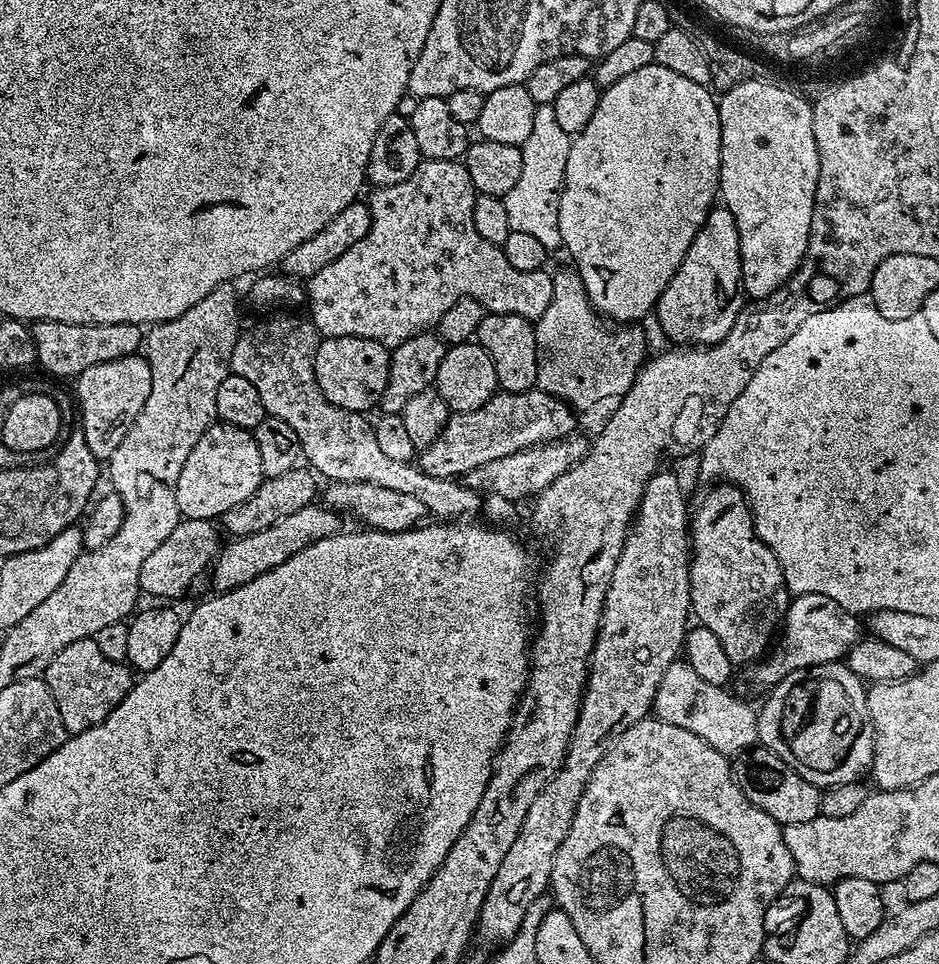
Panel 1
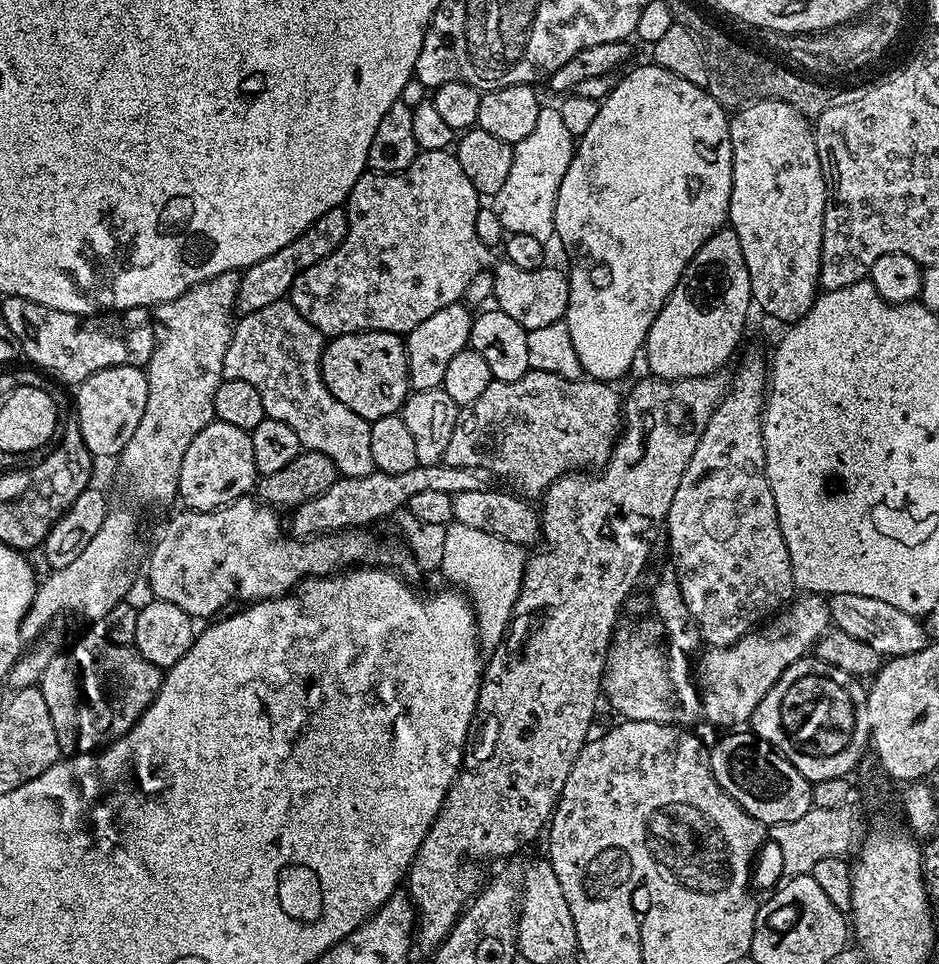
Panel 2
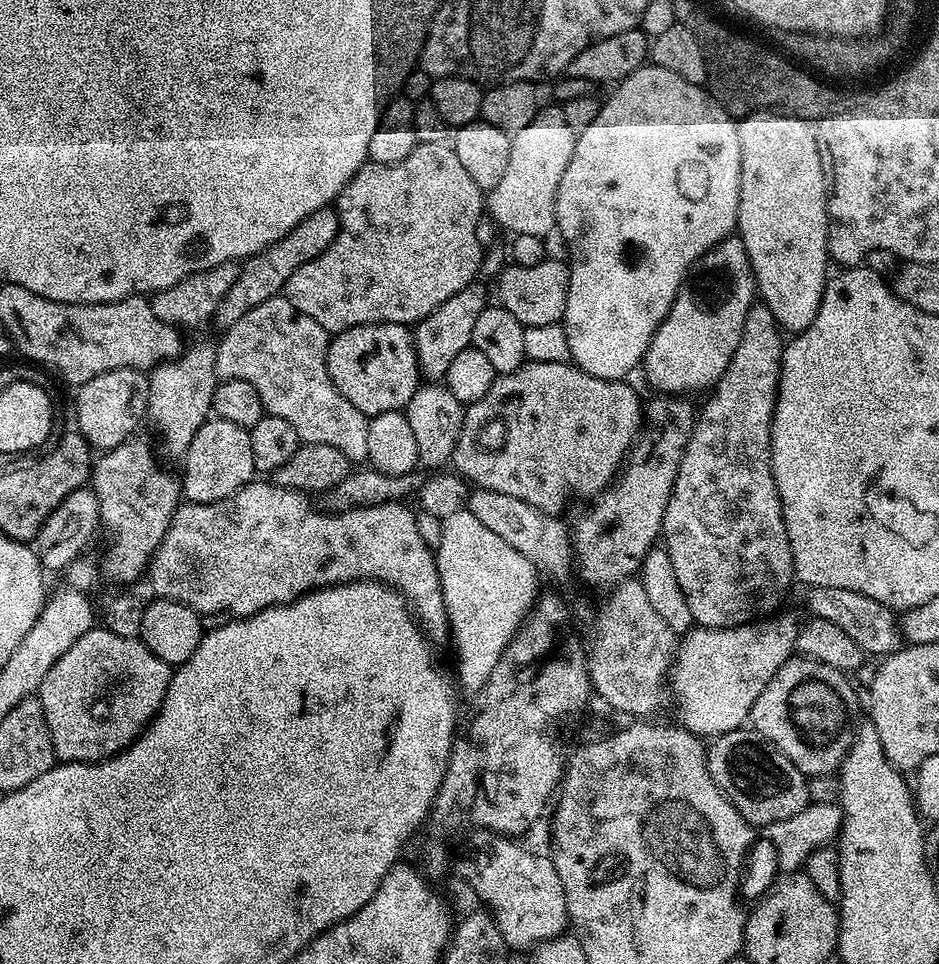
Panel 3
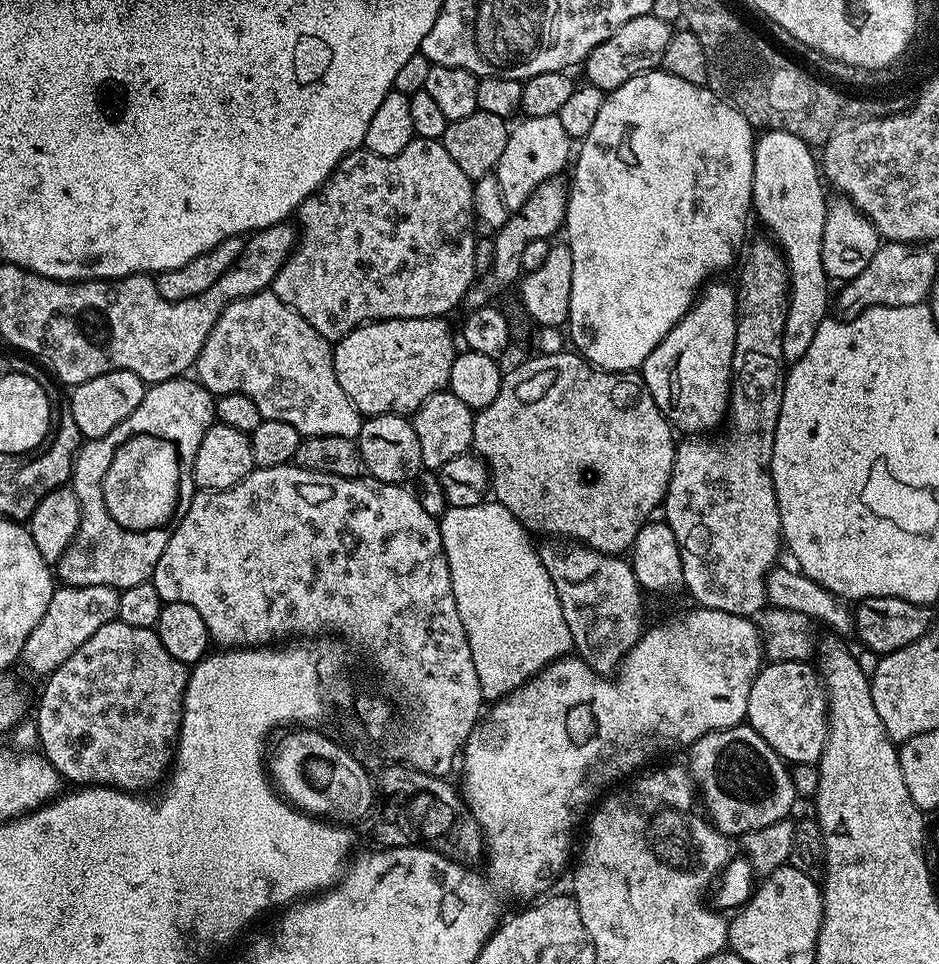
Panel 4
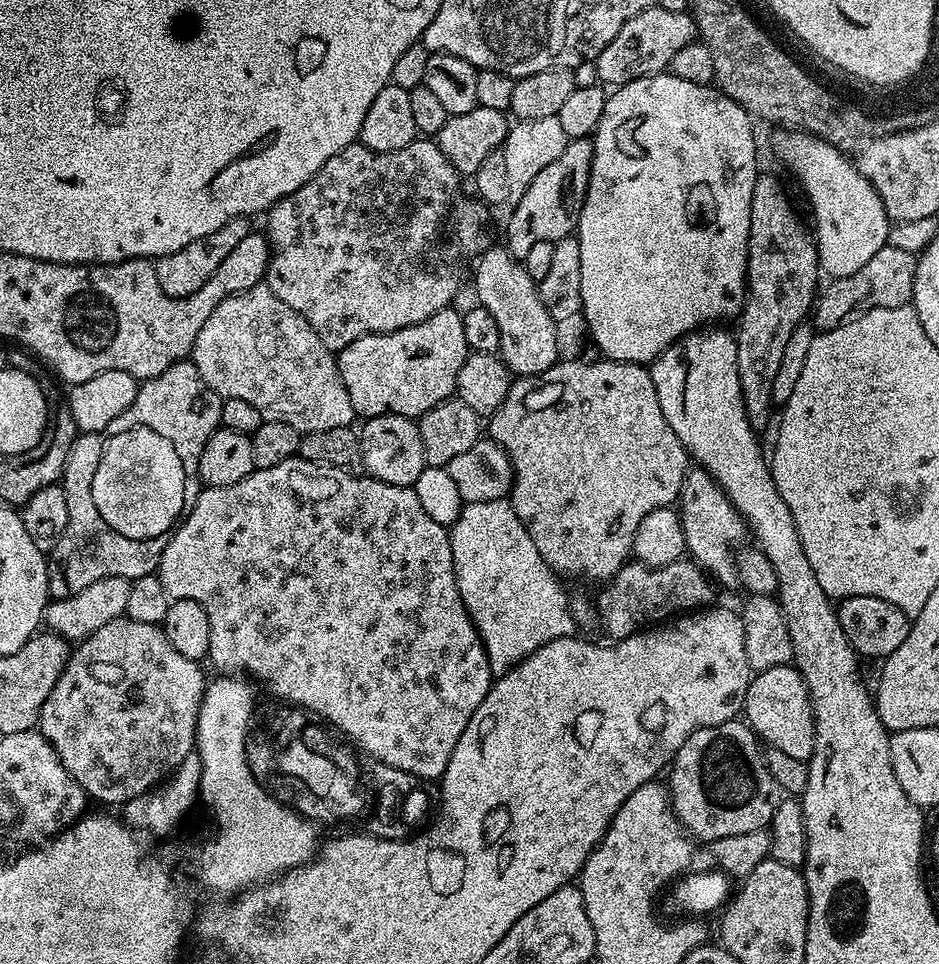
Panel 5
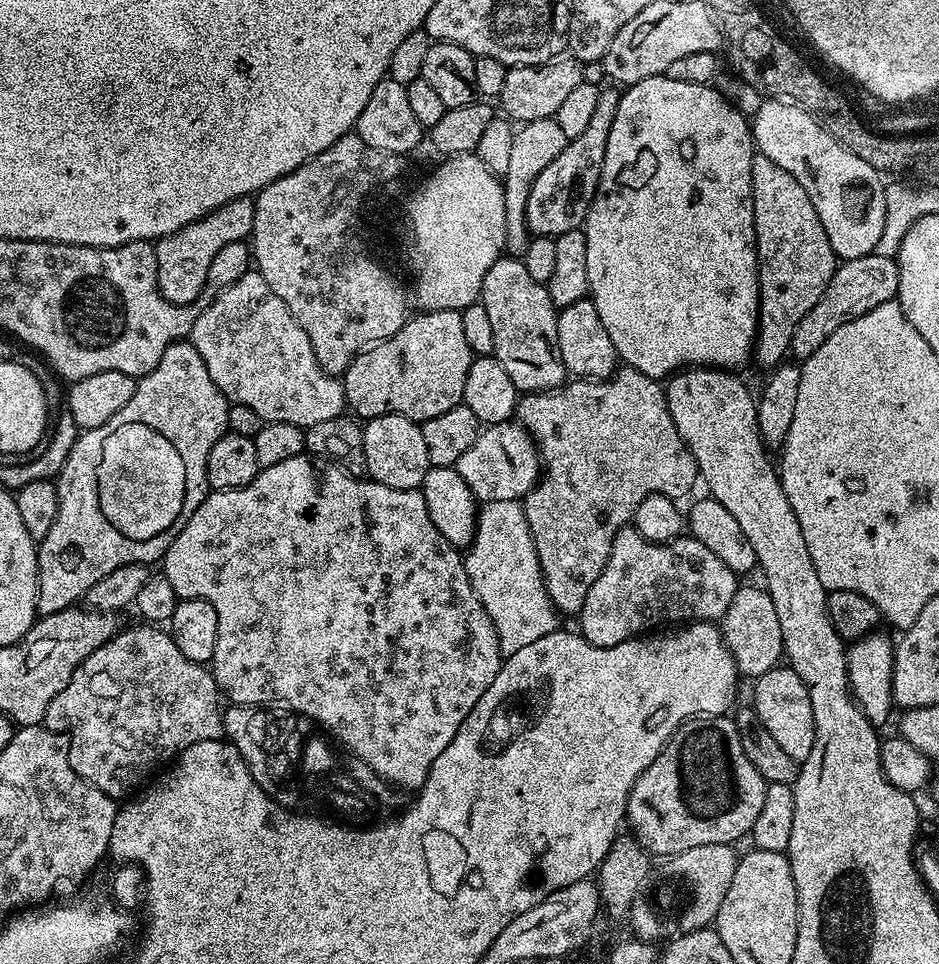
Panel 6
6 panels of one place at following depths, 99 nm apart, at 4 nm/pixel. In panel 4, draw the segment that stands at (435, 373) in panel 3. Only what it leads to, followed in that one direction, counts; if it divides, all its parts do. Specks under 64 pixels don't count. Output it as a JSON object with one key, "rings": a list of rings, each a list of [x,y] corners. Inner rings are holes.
{"rings":[[[550,182],[546,184],[537,196],[532,197],[524,205],[522,212],[509,215],[505,225],[499,228],[494,236],[496,245],[492,248],[492,268],[488,268],[484,273],[477,275],[472,280],[469,288],[464,294],[462,301],[465,309],[489,307],[496,299],[507,290],[513,287],[514,282],[519,281],[522,275],[520,259],[522,250],[526,250],[526,242],[535,240],[548,240],[556,231],[564,228],[564,215],[568,209],[568,190],[560,182]]]}

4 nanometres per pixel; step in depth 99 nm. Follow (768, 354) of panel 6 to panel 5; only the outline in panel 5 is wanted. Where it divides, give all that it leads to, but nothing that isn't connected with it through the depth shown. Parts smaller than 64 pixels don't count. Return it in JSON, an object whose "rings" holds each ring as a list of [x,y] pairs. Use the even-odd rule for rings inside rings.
{"rings":[[[757,175],[754,182],[754,194],[750,198],[750,242],[748,243],[748,279],[744,307],[738,317],[740,325],[734,328],[736,349],[738,350],[738,382],[742,386],[744,409],[752,427],[763,430],[772,416],[774,405],[774,374],[778,374],[778,365],[782,363],[782,353],[790,334],[813,311],[818,296],[816,283],[822,279],[819,251],[811,231],[804,229],[802,221],[796,217],[784,188],[772,176]]]}

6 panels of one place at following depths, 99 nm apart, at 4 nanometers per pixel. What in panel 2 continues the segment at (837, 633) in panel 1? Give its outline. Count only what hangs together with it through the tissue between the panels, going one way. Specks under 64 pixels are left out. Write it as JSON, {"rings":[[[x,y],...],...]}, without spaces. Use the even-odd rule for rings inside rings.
{"rings":[[[804,594],[801,597],[801,600],[793,599],[783,611],[773,615],[763,625],[762,630],[747,632],[736,644],[712,650],[708,656],[708,669],[704,672],[704,684],[702,680],[704,691],[702,698],[707,715],[709,712],[716,721],[722,724],[732,724],[728,726],[747,725],[751,721],[758,702],[762,702],[762,698],[766,698],[766,694],[774,686],[774,682],[778,682],[778,678],[782,678],[782,674],[790,665],[804,659],[828,635],[834,624],[829,601],[820,594]]]}

